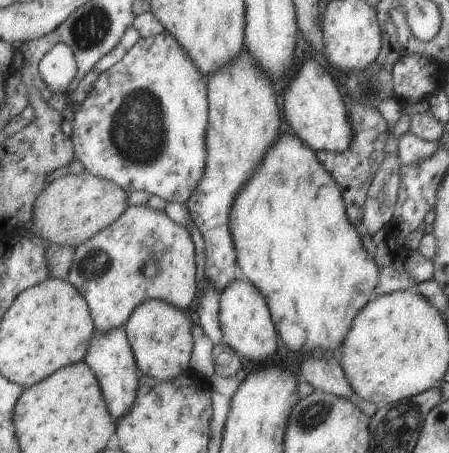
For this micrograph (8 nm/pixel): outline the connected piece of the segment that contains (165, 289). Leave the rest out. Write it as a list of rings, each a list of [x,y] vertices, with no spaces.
[[[128,205],[126,210],[107,227],[104,227],[100,232],[97,232],[94,237],[85,240],[81,245],[76,248],[74,260],[70,267],[70,272],[67,276],[67,281],[72,284],[73,287],[78,289],[78,292],[86,299],[89,304],[90,314],[92,315],[93,323],[98,331],[106,332],[113,328],[124,326],[128,317],[132,314],[132,311],[140,303],[150,299],[165,300],[167,303],[174,304],[179,309],[188,308],[197,294],[197,282],[196,282],[196,249],[194,249],[194,242],[190,237],[190,232],[185,226],[174,222],[167,214],[166,211],[156,210],[149,206],[142,205]]]

